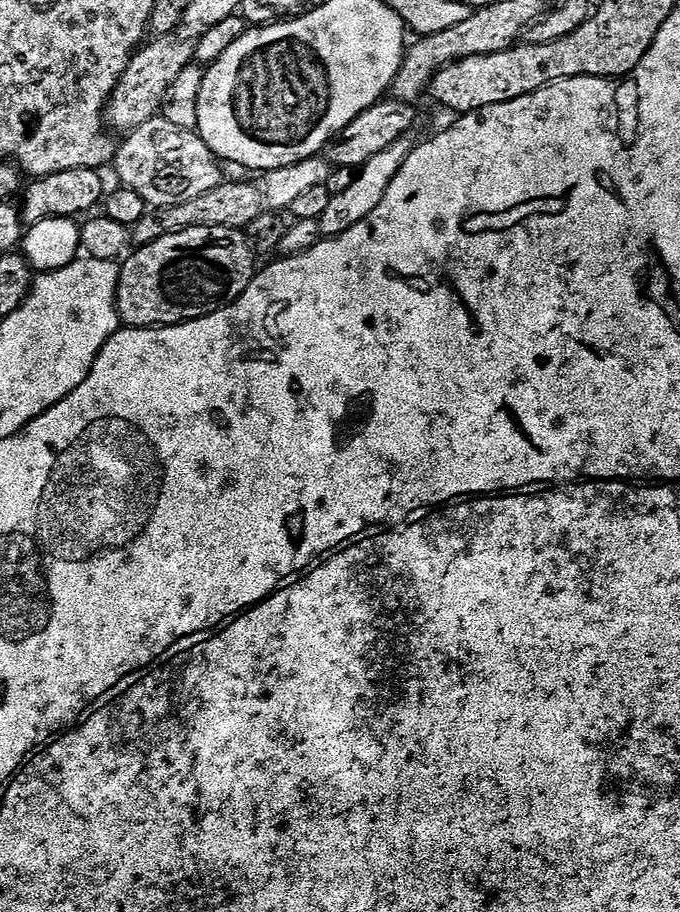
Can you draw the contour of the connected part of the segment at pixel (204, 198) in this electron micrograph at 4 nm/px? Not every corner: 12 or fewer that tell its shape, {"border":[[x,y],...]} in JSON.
{"border":[[222,182],[190,202],[155,209],[130,232],[143,246],[198,226],[247,229],[265,193]]}

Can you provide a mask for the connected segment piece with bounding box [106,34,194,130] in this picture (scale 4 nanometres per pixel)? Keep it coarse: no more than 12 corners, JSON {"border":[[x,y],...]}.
{"border":[[180,34],[149,39],[108,101],[109,125],[131,130],[159,113],[194,60]]}

